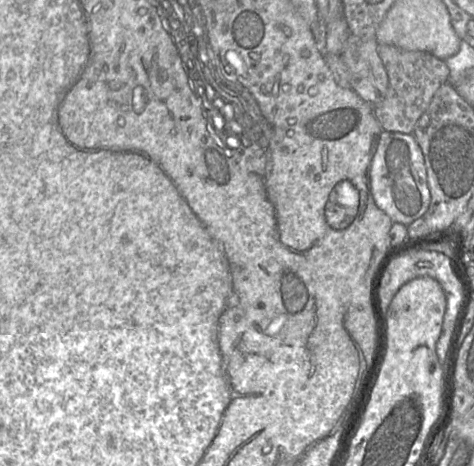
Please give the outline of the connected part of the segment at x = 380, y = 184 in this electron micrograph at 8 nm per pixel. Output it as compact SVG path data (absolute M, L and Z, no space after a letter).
M383 131L368 178L375 204L393 223L409 226L427 212L431 202L427 171L422 150L412 134Z

